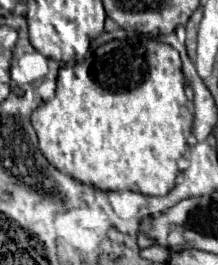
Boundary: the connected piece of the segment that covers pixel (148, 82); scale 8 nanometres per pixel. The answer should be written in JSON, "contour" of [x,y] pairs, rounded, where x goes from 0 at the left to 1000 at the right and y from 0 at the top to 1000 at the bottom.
{"contour":[[[670,136],[486,158],[413,189],[339,249],[284,249],[257,362],[156,415],[147,475],[174,506],[183,566],[275,649],[459,717],[606,717],[670,740],[752,740],[807,694],[807,611],[853,566],[844,506],[862,521],[881,491],[881,423],[844,317],[826,211],[780,166]]]}

